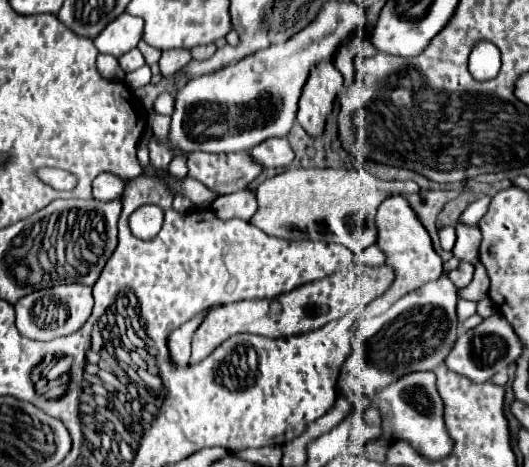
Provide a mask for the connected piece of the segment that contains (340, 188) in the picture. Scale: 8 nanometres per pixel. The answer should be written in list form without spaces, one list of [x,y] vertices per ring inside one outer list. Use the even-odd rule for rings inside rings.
[[[287,169],[255,189],[259,209],[249,219],[261,223],[261,231],[281,239],[319,239],[327,243],[339,243],[361,253],[377,241],[375,213],[383,199],[399,195],[401,181],[381,181],[365,171],[349,169]]]

